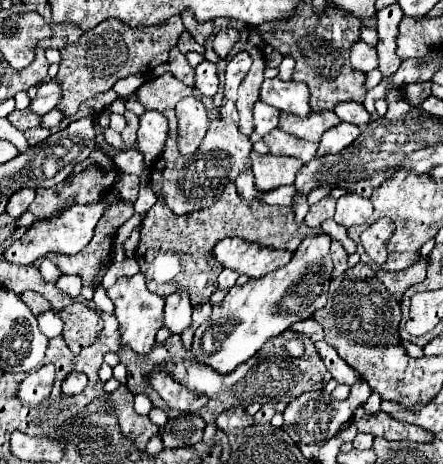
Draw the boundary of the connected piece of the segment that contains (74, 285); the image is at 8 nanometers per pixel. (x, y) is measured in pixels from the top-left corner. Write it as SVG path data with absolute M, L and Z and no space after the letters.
M60 276L56 280L56 286L58 286L58 290L70 294L72 298L78 298L80 296L80 288L82 288L80 276Z

